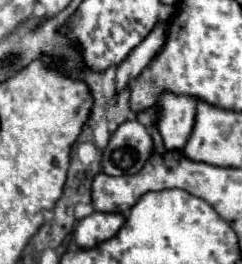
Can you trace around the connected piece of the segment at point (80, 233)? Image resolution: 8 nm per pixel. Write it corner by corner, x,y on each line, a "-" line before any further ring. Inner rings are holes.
92,212
82,218
74,230
74,240
80,248
94,248
98,242
114,236
126,218
120,212

